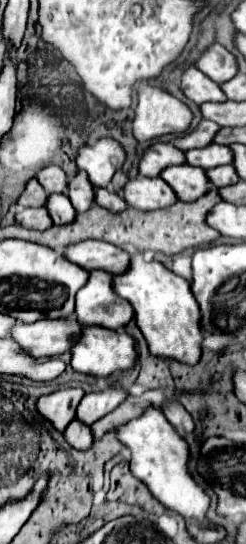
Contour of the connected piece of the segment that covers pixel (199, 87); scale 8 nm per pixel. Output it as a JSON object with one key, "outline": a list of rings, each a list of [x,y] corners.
{"outline":[[[184,66],[180,88],[186,94],[186,98],[190,98],[196,104],[204,104],[204,102],[224,102],[226,100],[226,96],[220,90],[220,86],[216,82],[212,82],[206,74],[202,74],[194,66]]]}

